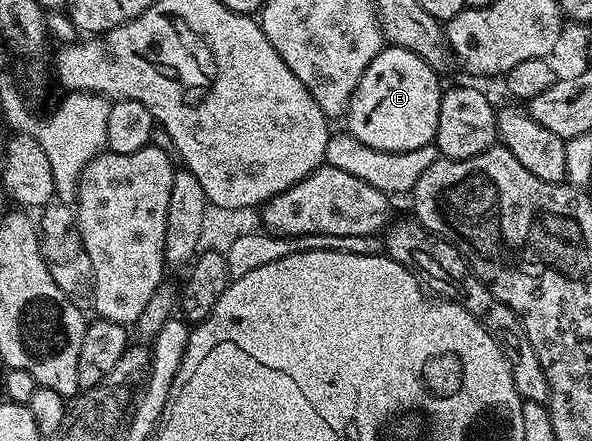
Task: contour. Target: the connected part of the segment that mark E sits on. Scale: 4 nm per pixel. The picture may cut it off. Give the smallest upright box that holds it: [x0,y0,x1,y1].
[348,45,443,151]

